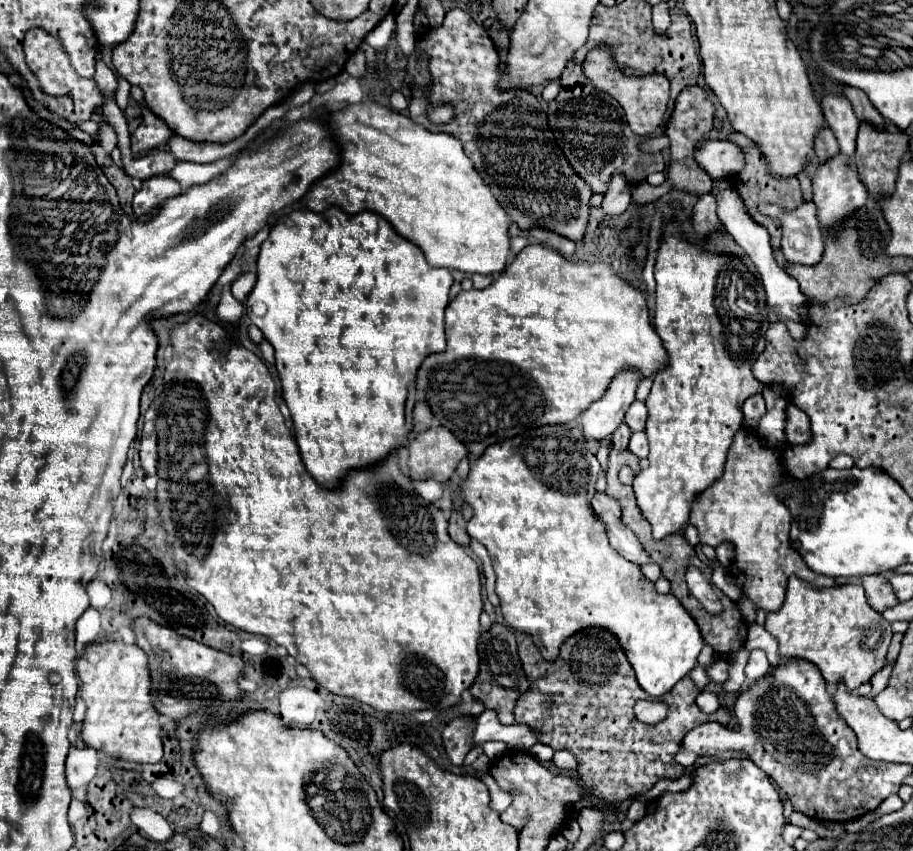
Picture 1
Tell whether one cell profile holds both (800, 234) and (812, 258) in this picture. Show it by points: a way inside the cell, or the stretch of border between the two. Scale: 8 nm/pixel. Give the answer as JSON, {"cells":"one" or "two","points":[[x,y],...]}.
{"cells":"one","points":[[809,244]]}

